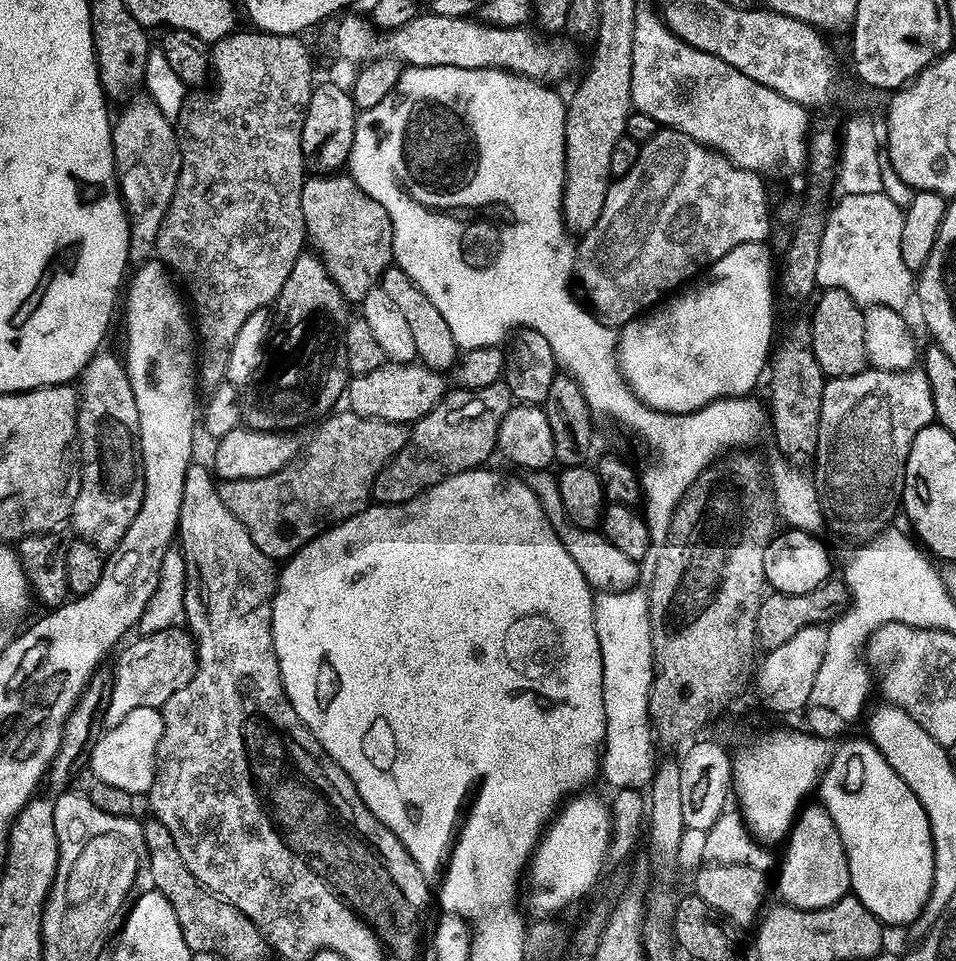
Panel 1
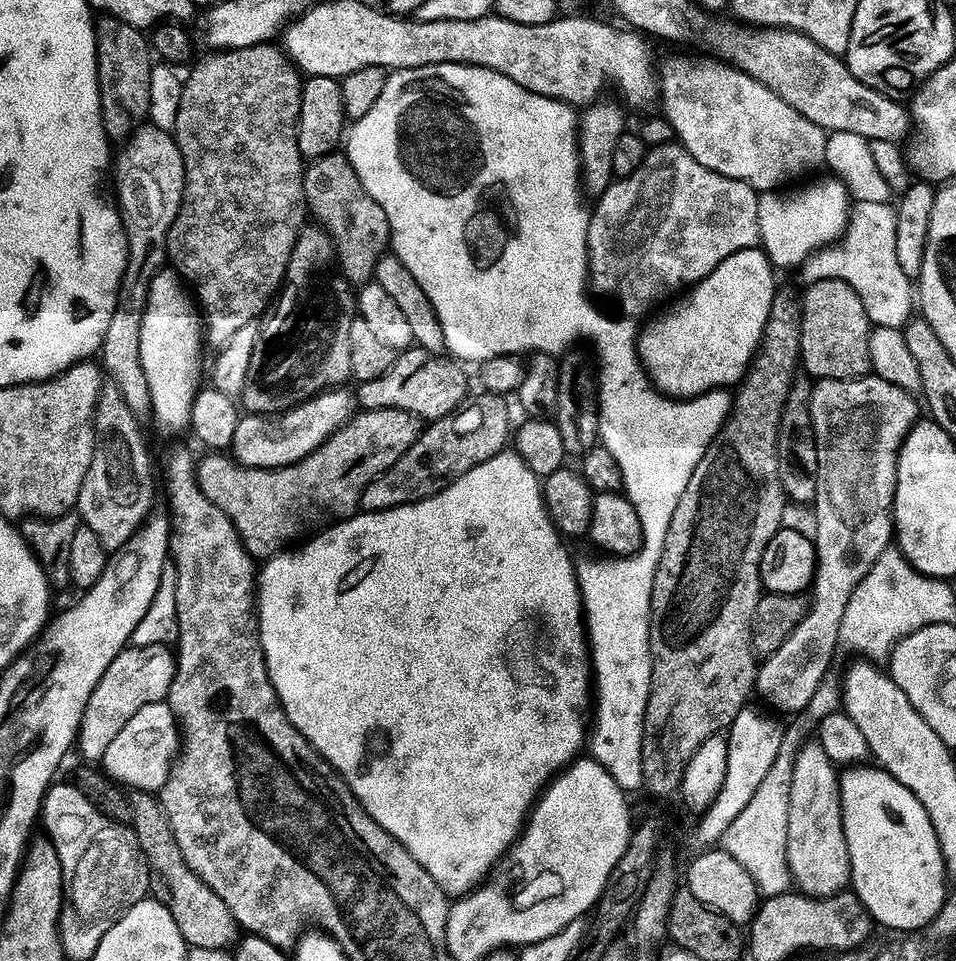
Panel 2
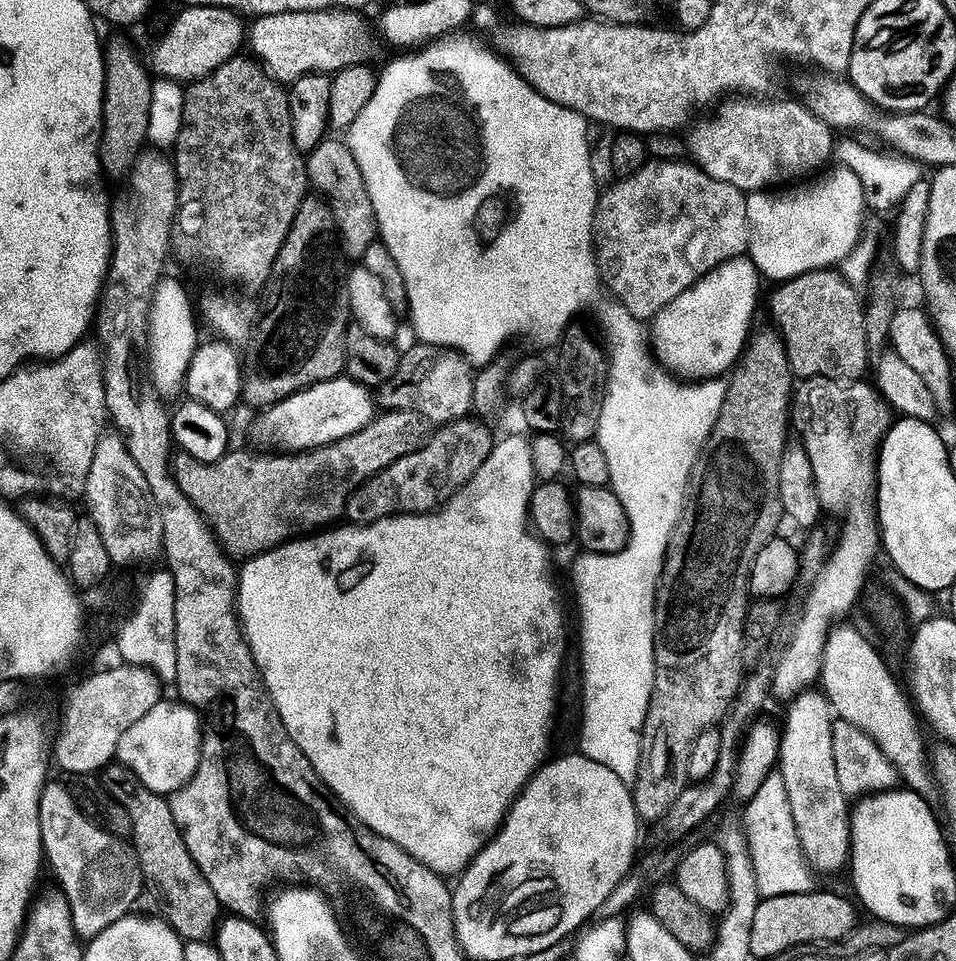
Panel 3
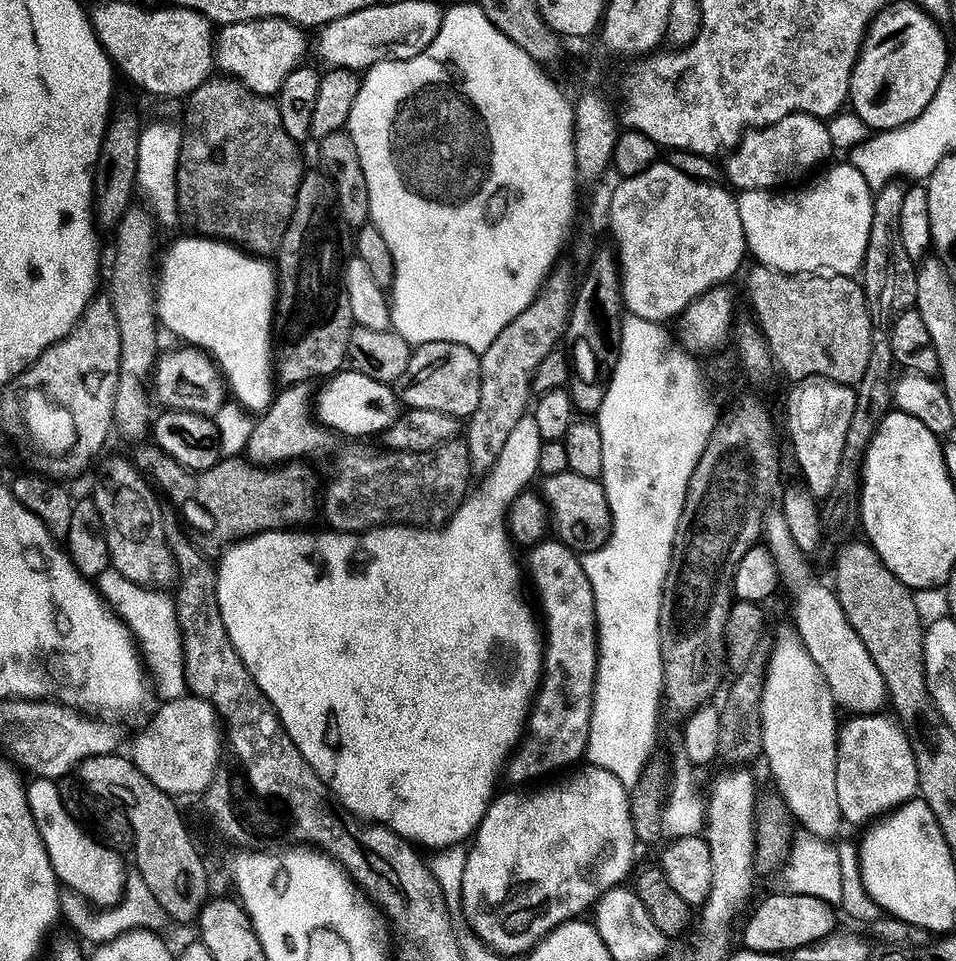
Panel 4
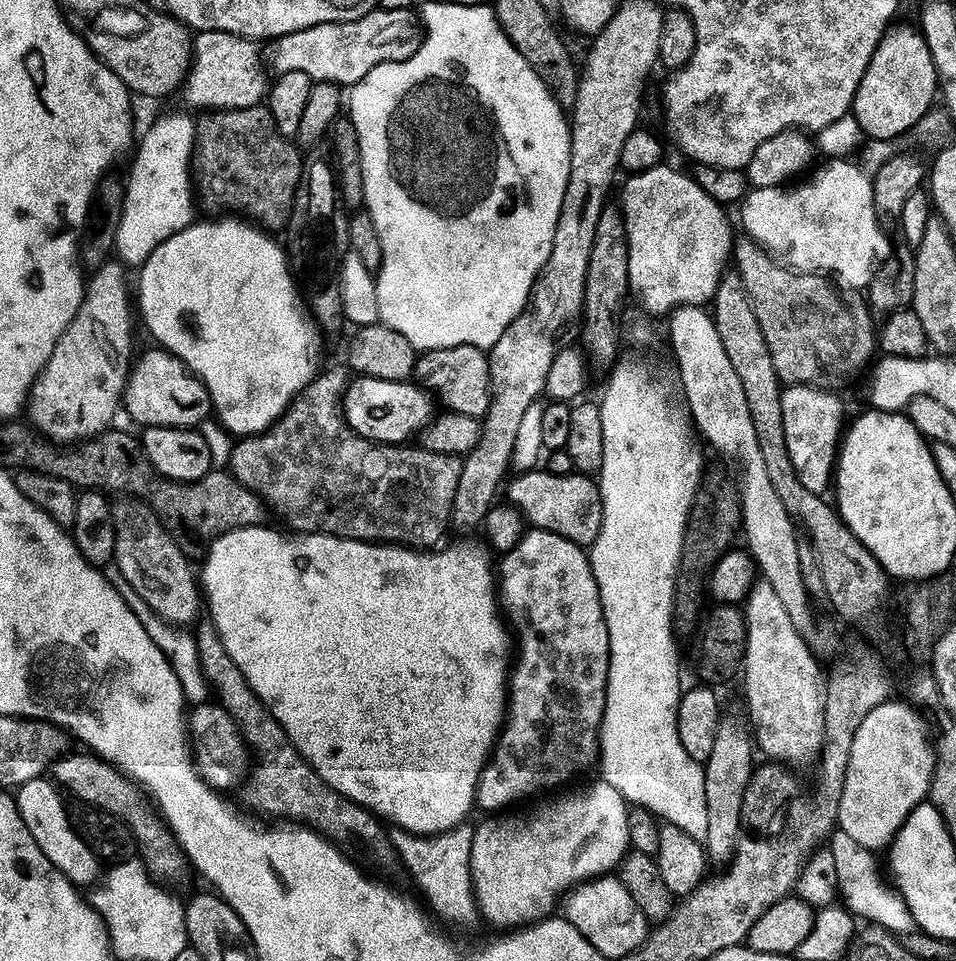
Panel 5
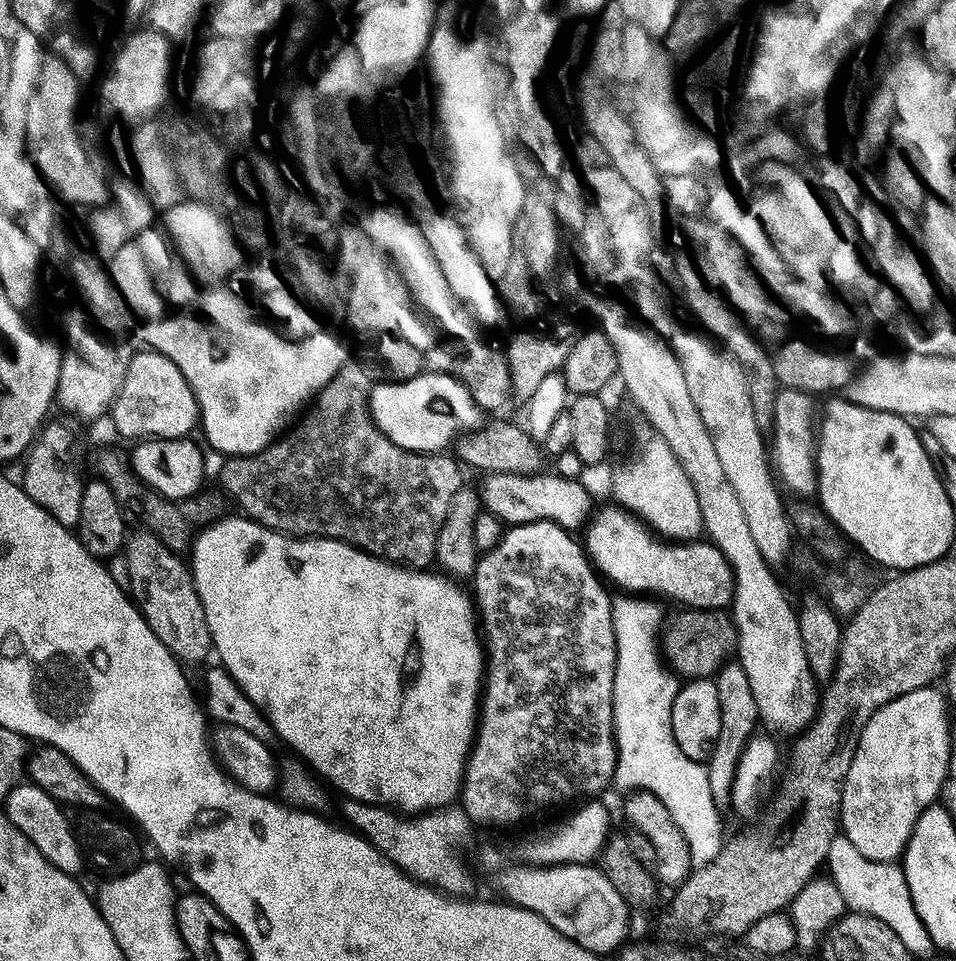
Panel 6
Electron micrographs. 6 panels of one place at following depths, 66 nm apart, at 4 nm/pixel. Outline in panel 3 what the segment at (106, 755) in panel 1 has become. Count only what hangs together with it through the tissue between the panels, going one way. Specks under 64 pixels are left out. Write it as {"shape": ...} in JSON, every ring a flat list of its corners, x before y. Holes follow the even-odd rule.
{"shape":[[160,699,136,720,117,744,115,759,133,772,134,777,154,793,168,796,187,783,200,761,202,718,195,708,181,700]]}

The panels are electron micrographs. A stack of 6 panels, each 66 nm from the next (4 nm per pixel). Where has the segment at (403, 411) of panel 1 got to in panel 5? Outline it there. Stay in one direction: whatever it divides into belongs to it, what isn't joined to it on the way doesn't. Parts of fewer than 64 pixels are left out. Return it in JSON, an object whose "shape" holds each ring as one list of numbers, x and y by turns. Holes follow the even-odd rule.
{"shape":[[469,344,421,351,416,357,415,383,427,390,447,409,458,414,483,418,491,404,491,378,485,349]]}

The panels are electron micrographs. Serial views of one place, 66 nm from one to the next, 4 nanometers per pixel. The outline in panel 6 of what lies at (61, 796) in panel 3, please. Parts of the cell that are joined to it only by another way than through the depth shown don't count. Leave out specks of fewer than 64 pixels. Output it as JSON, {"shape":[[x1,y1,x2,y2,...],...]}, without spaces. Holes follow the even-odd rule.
{"shape":[[20,782,11,790,4,801,4,814,17,828,30,838,37,850,53,865,64,873,74,876,84,863,83,851,76,839,75,831,62,812,63,807,55,798,51,797,31,782]]}

